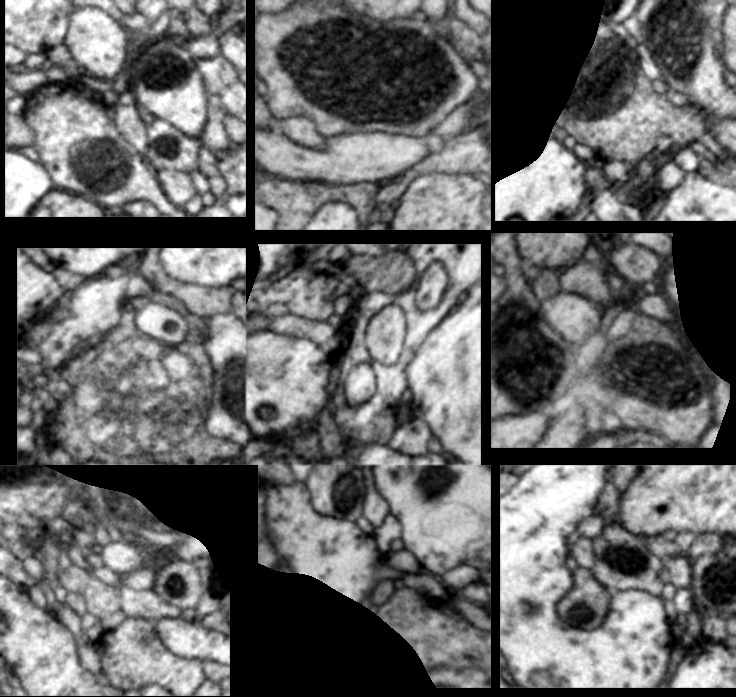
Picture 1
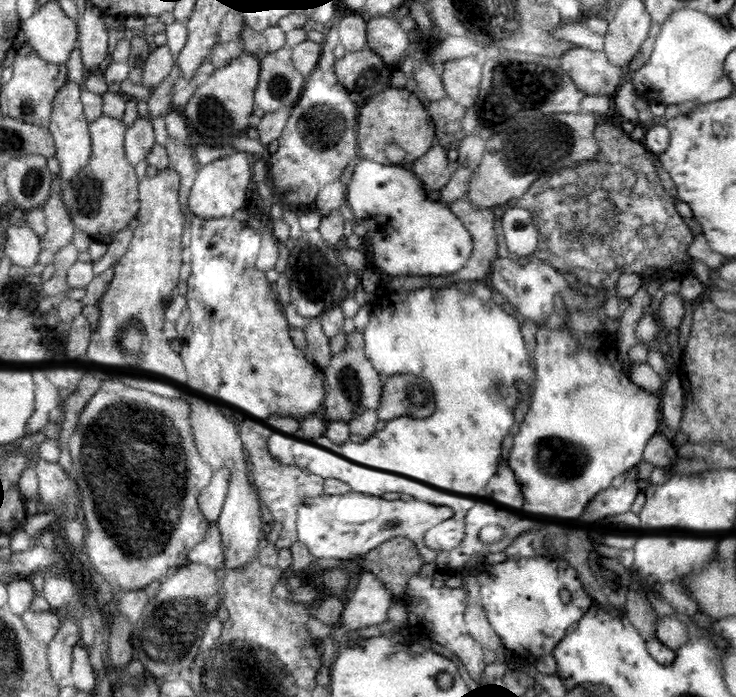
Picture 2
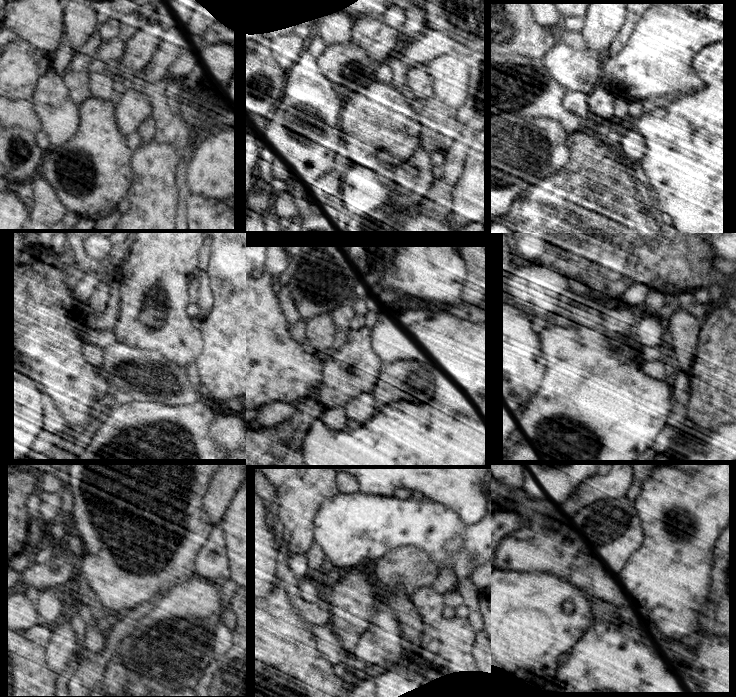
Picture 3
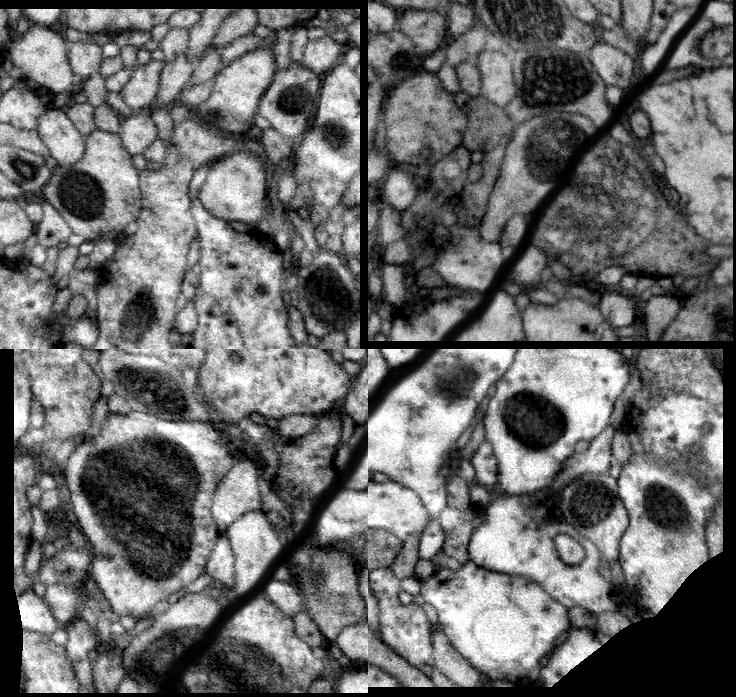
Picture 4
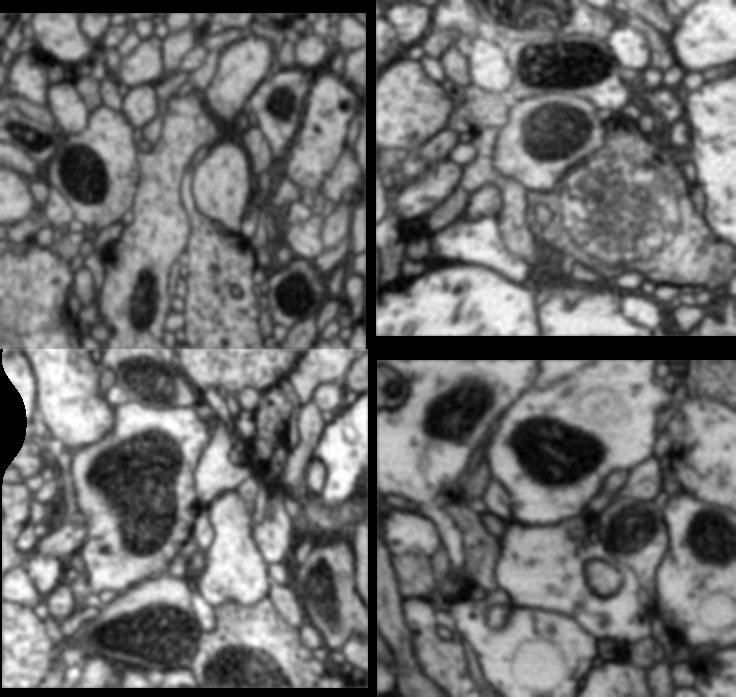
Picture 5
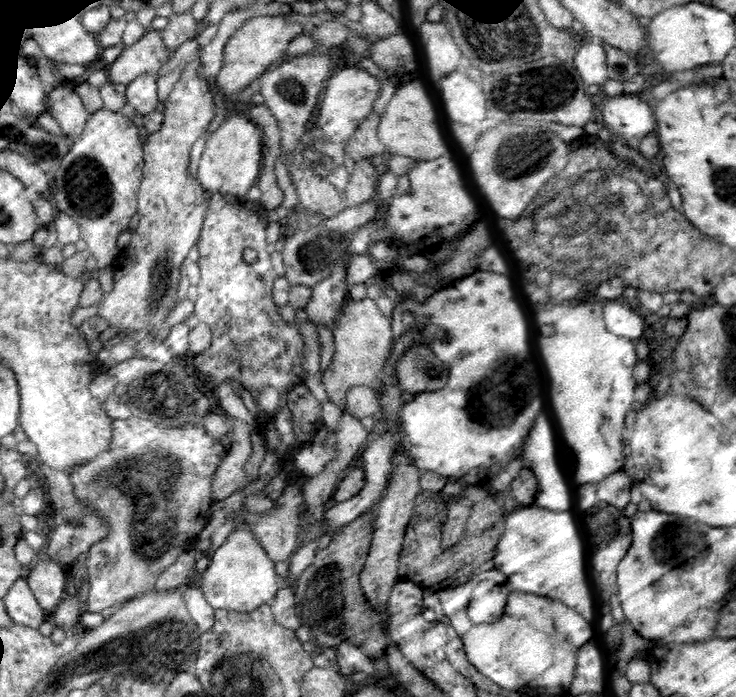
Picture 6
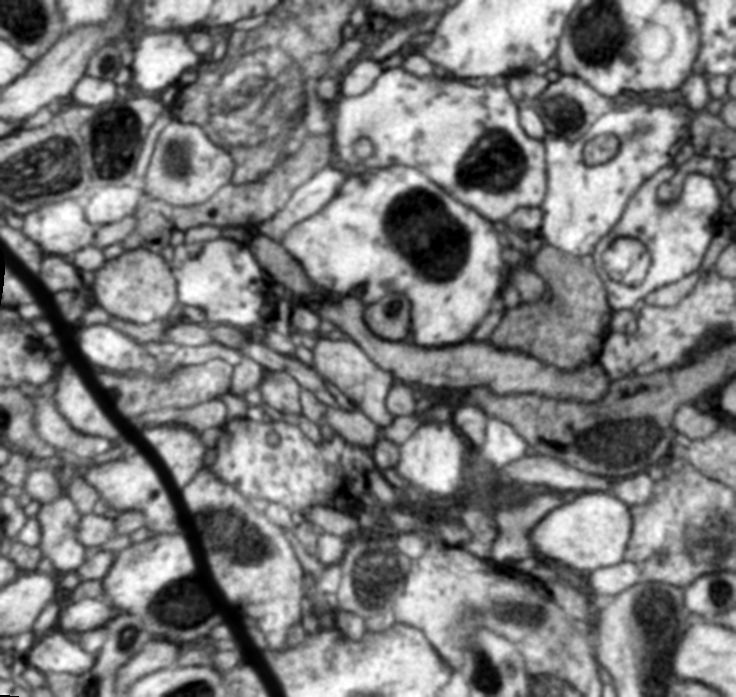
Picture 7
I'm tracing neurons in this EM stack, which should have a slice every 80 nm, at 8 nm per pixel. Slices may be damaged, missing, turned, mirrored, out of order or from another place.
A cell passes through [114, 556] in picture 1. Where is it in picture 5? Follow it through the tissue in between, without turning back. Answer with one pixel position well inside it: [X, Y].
[10, 201]

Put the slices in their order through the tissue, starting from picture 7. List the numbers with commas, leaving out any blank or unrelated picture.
7, 6, 5, 4, 3, 2, 1

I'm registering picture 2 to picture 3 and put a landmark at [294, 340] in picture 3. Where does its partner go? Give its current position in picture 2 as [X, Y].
[291, 344]

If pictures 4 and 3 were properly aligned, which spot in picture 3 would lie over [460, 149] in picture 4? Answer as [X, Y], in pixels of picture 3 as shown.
[417, 153]

